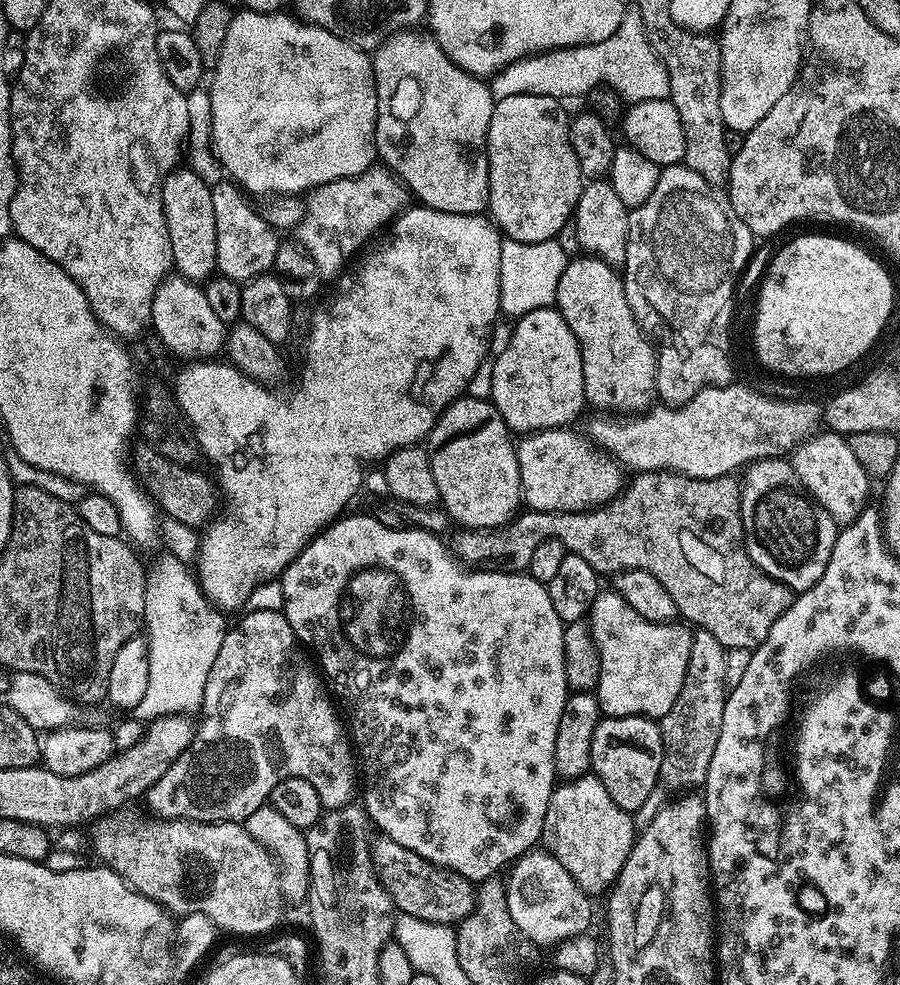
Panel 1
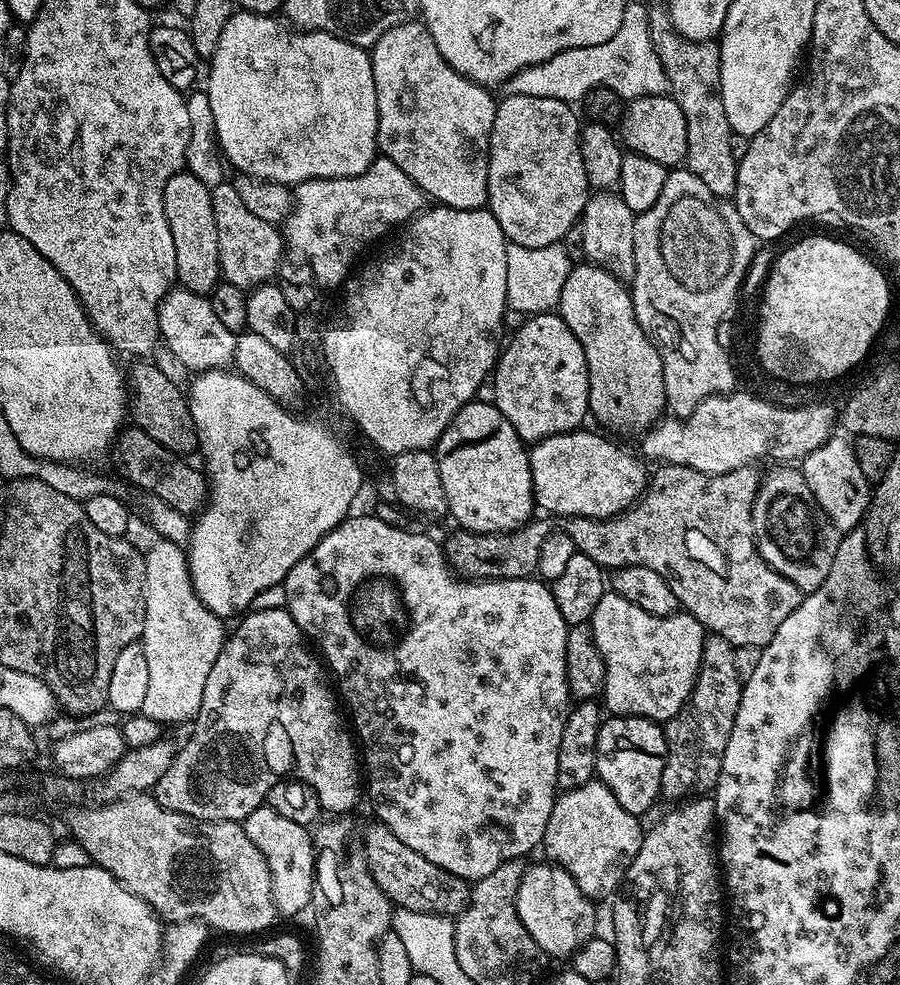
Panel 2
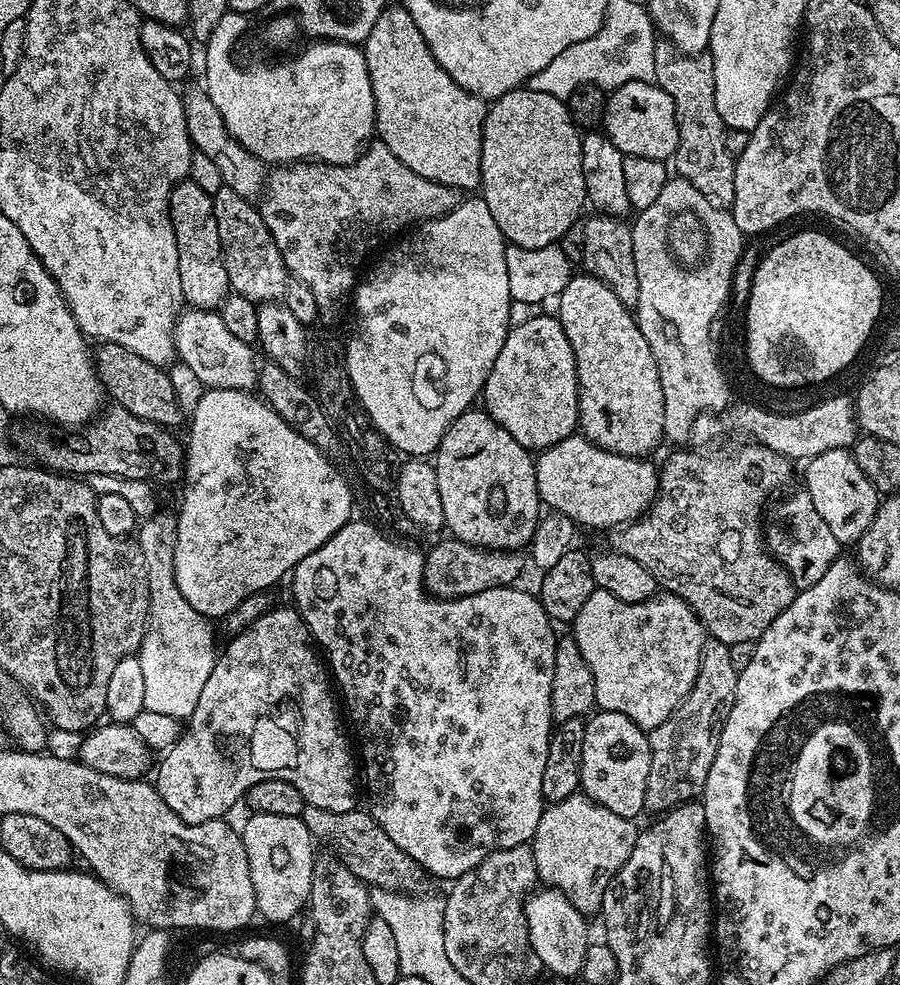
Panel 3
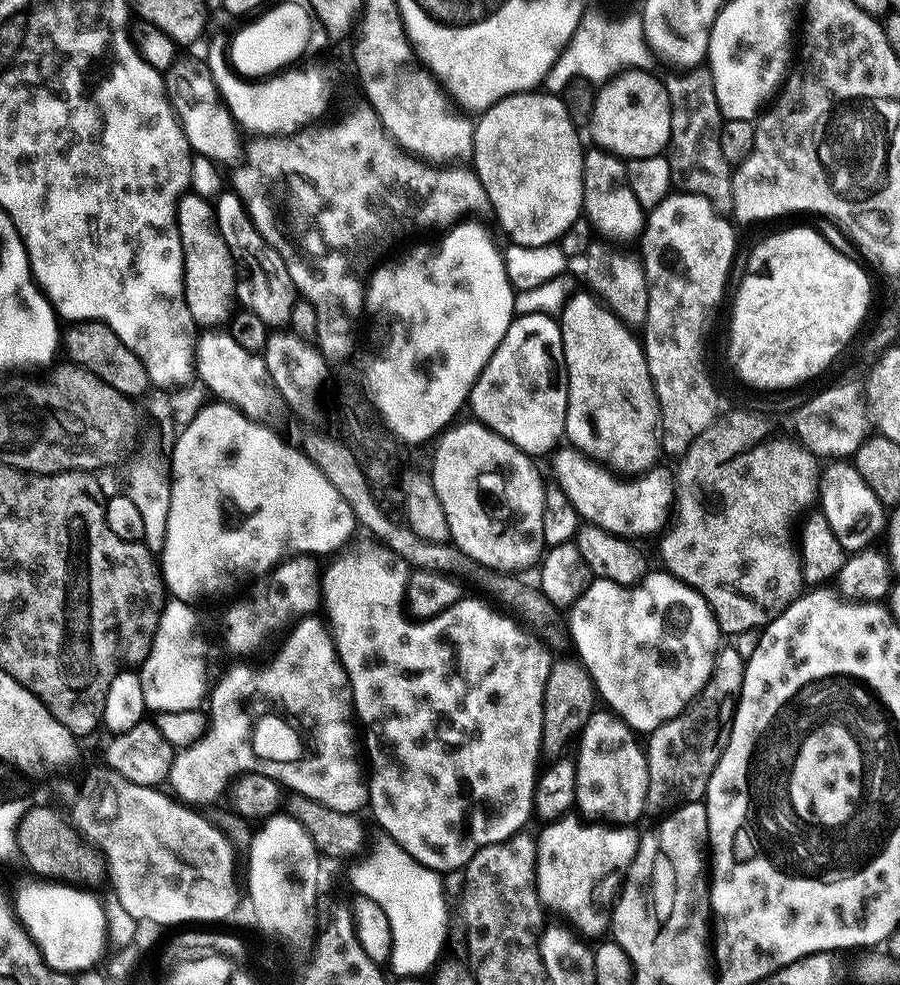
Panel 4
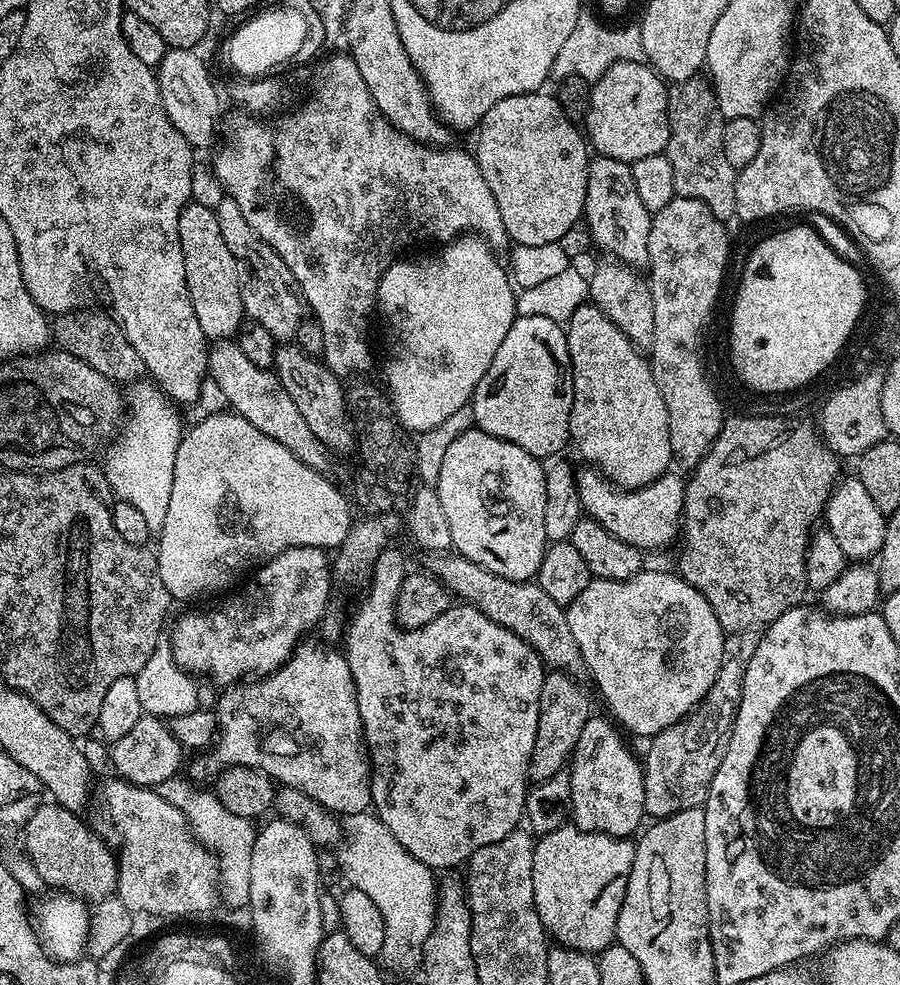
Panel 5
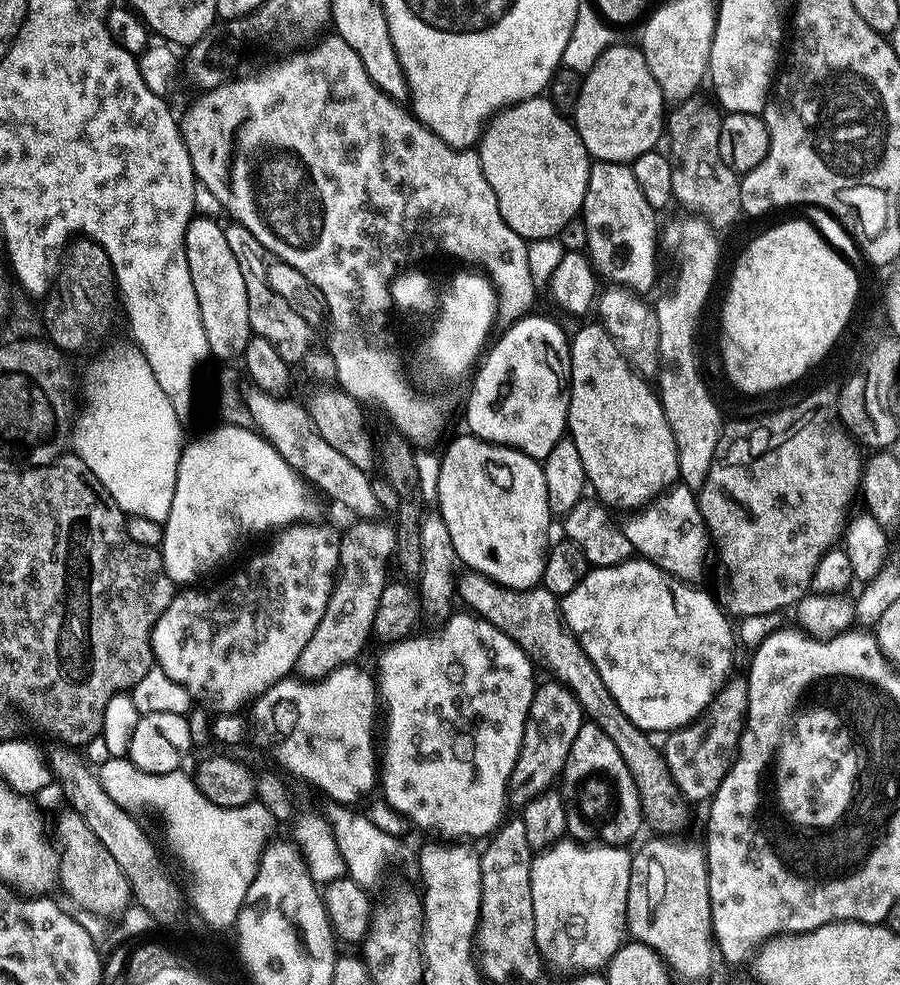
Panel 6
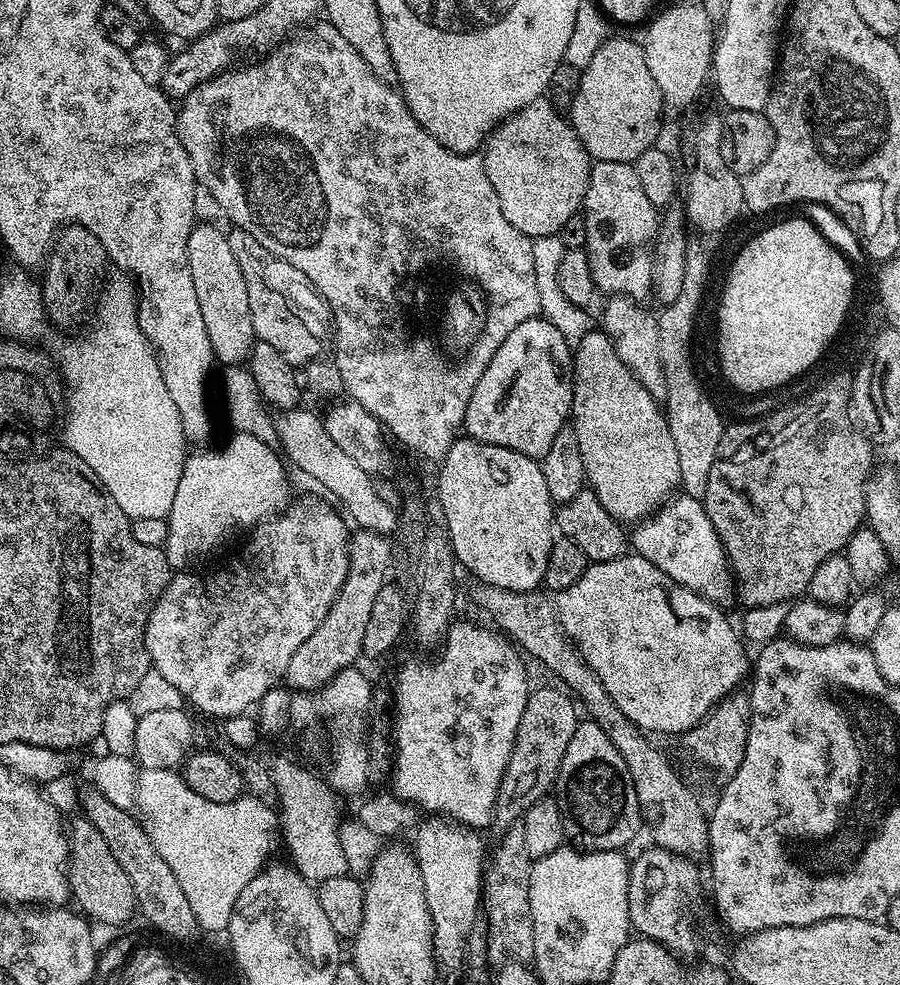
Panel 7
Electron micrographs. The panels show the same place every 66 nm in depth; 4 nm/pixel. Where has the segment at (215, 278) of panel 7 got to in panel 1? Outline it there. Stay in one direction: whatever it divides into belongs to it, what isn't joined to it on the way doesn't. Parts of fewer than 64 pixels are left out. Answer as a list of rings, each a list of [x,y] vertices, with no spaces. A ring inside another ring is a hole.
[[[187,166],[177,167],[165,178],[162,186],[162,206],[166,214],[166,230],[170,230],[172,263],[175,271],[187,280],[203,282],[216,272],[216,235],[214,234],[214,198],[209,184],[202,182]]]

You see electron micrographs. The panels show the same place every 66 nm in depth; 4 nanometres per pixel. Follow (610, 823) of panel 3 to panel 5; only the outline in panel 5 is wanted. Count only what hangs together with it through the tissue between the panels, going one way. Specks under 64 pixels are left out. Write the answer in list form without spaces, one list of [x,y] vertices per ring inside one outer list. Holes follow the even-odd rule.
[[[561,826],[536,840],[534,902],[545,933],[557,945],[599,954],[616,940],[618,910],[635,853],[631,839],[584,832],[575,826]]]

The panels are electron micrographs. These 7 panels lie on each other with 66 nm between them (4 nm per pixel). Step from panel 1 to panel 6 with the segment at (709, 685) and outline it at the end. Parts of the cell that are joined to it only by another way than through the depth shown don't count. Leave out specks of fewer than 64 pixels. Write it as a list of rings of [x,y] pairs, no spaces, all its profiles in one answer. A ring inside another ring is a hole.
[[[733,674],[720,687],[718,694],[706,706],[706,710],[685,728],[667,733],[662,740],[664,762],[668,767],[674,786],[682,794],[693,792],[696,796],[711,798],[718,790],[733,760],[736,759],[740,736],[747,718],[748,677]]]

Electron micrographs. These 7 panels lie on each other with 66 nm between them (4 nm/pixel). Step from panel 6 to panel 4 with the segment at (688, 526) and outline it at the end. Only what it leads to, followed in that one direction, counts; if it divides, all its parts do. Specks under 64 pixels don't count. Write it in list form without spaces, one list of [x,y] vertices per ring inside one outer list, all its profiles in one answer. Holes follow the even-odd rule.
[[[571,446],[557,448],[551,453],[551,460],[555,487],[574,506],[584,524],[593,524],[625,538],[659,533],[665,527],[674,499],[674,476],[669,469],[667,472],[663,466],[657,466],[625,478]]]

